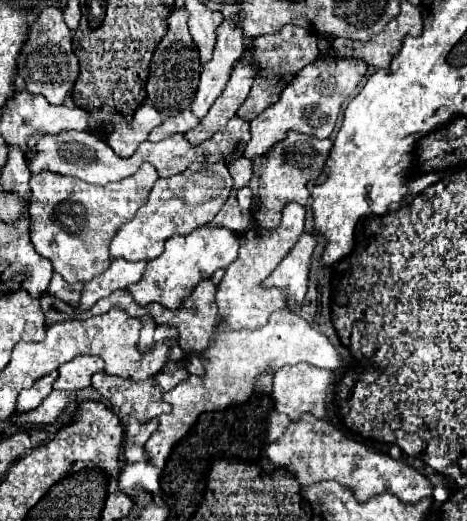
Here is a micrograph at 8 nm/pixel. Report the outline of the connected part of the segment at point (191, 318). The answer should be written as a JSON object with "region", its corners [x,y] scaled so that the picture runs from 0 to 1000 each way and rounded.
{"region":[[[437,537],[437,541],[428,541],[428,545],[411,557],[411,564],[403,568],[403,576],[394,576],[390,591],[381,591],[377,599],[368,599],[368,595],[360,595],[360,591],[343,591],[343,583],[300,587],[300,583],[287,580],[287,572],[283,572],[274,560],[257,557],[257,560],[244,560],[244,564],[236,564],[236,568],[227,572],[227,599],[231,599],[236,591],[244,591],[244,587],[257,587],[257,591],[266,591],[278,607],[291,607],[291,610],[300,610],[300,607],[325,607],[334,622],[364,622],[364,626],[381,630],[381,637],[385,637],[385,645],[390,645],[385,668],[390,668],[394,676],[424,676],[424,679],[428,679],[428,676],[445,672],[450,656],[458,653],[458,626],[463,626],[463,599],[467,599],[463,580],[458,580],[458,564],[463,564],[463,549],[454,545],[454,537]]]}

